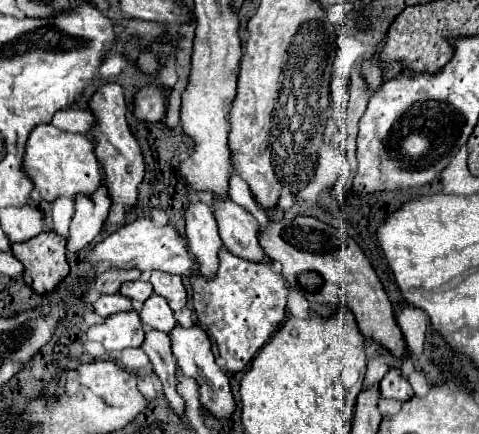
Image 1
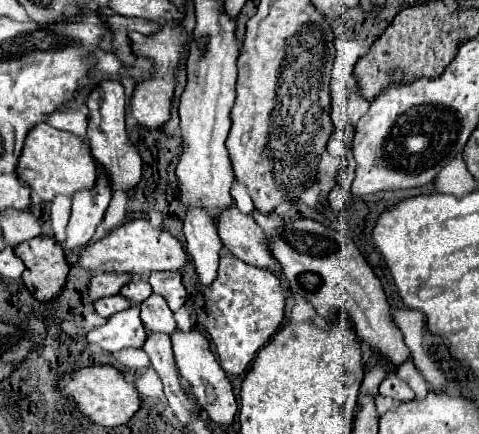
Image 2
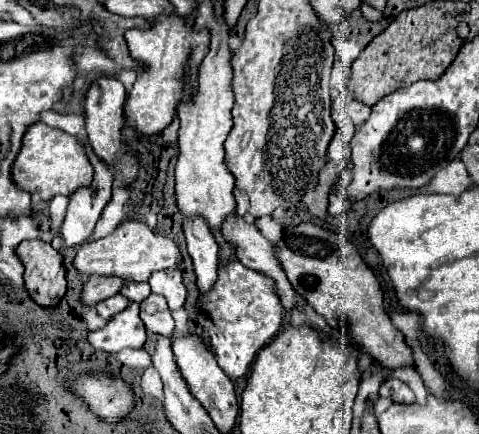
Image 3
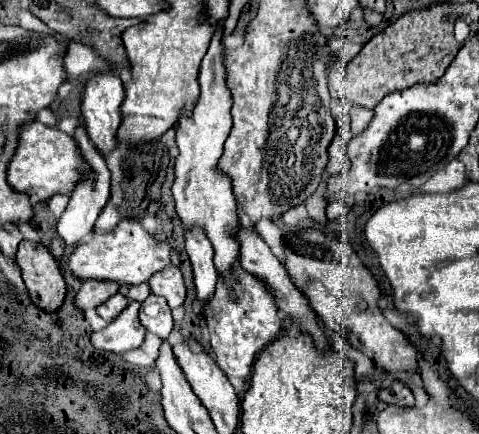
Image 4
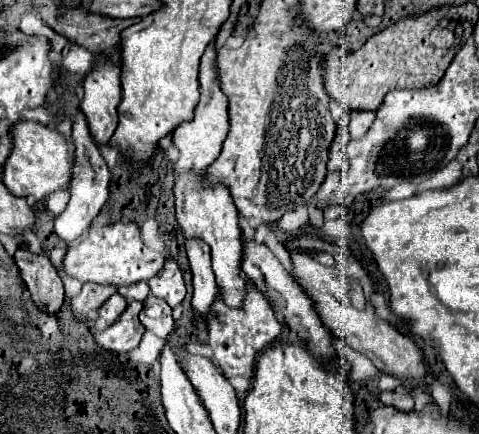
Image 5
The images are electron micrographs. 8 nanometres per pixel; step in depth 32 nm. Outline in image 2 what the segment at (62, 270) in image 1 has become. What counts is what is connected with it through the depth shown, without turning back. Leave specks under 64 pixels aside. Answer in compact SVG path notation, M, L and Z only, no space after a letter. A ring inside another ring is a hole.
M32 238L18 244L14 252L26 266L22 278L36 300L50 302L62 294L68 264L54 238Z

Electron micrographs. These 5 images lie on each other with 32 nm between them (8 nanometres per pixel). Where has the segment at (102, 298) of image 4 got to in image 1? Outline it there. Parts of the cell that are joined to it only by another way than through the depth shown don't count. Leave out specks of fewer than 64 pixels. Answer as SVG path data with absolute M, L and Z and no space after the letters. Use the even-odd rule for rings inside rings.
M112 268L102 274L96 274L94 288L98 294L116 294L124 282L136 280L140 276L142 276L140 272L116 272L116 268Z

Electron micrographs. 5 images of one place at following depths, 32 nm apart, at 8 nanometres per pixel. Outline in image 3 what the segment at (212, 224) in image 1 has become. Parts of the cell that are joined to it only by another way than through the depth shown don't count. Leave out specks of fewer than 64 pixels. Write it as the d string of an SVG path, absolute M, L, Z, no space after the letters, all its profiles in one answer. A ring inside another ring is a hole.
M192 218L184 224L184 236L186 236L186 250L194 262L198 292L206 294L212 290L212 284L218 278L216 242L212 240L208 226L200 218Z

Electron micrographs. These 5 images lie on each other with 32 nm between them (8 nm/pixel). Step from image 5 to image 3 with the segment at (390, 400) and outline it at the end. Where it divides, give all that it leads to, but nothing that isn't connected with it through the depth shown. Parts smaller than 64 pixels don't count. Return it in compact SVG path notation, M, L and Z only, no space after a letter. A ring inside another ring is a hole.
M388 378L380 386L380 396L382 398L390 398L392 402L398 402L398 404L414 404L412 390L404 382L400 382L396 378Z

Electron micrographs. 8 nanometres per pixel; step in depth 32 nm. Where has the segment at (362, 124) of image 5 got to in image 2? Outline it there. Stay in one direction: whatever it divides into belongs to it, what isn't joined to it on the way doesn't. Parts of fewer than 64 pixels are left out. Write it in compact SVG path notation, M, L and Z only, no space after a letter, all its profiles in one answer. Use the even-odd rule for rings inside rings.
M356 88L352 90L352 94L350 94L350 102L348 102L348 116L350 116L350 120L352 120L352 124L356 126L358 124L358 120L360 118L364 118L366 114L368 114L368 102L356 92Z

